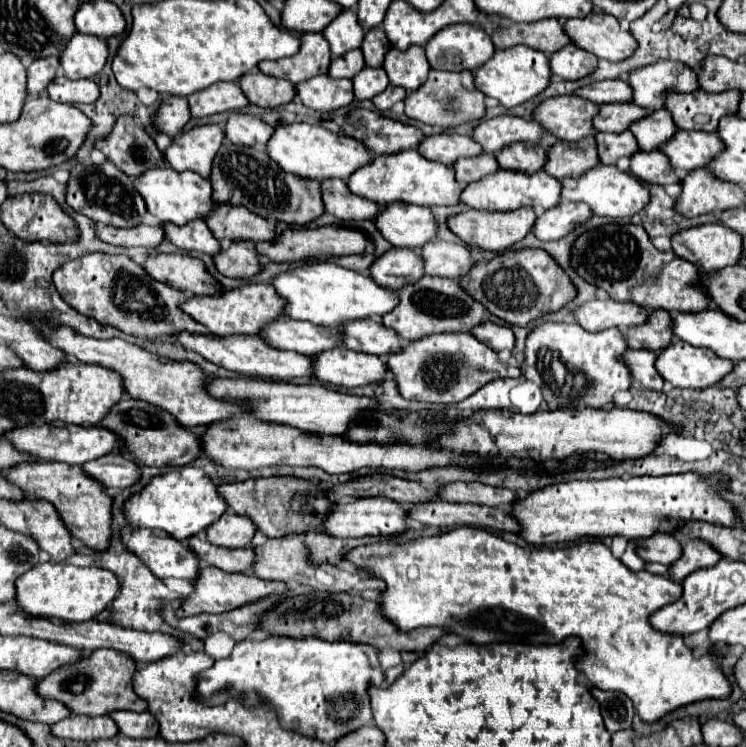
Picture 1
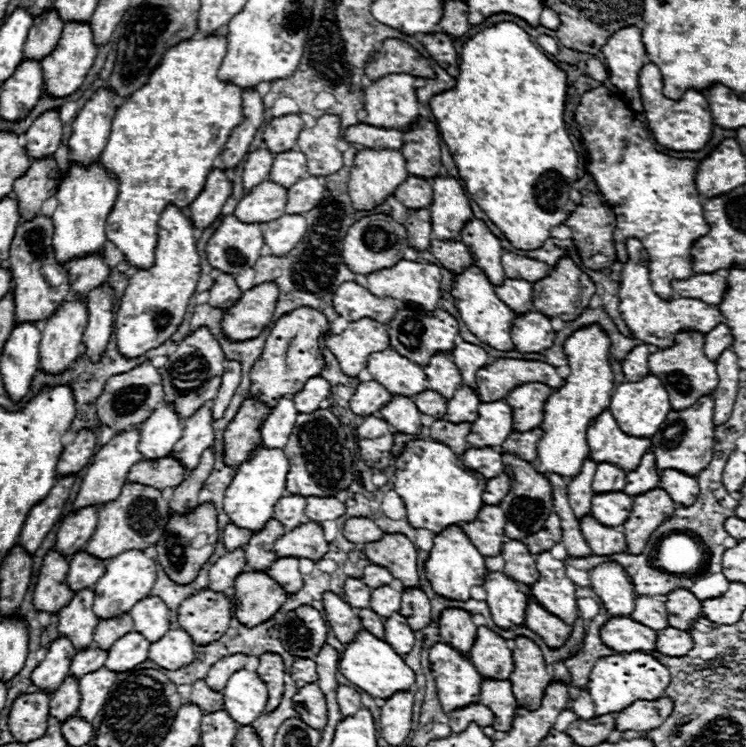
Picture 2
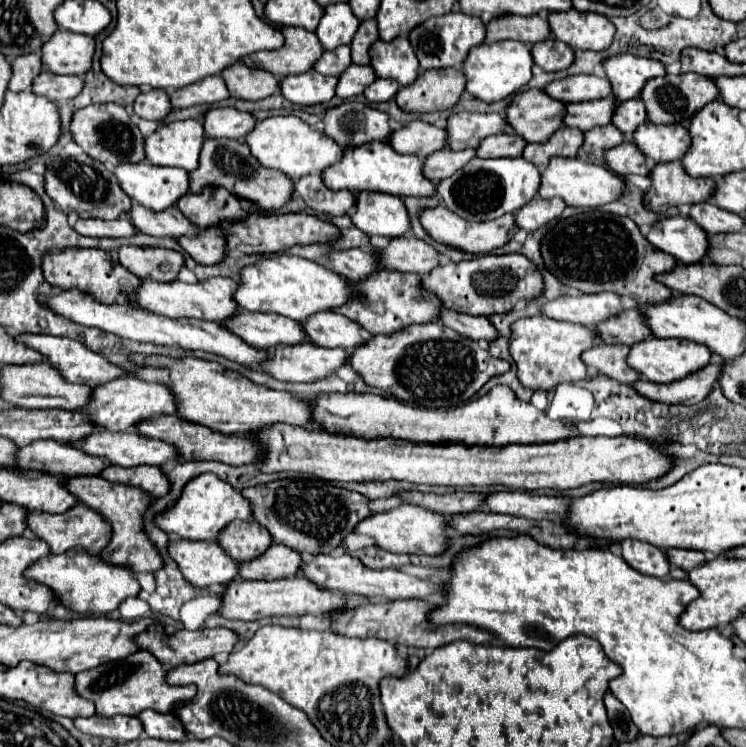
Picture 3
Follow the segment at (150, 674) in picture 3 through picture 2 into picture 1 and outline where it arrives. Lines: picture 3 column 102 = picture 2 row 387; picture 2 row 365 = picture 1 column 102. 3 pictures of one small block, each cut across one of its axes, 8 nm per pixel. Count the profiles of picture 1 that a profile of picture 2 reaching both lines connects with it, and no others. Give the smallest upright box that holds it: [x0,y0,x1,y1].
[36,650,146,716]

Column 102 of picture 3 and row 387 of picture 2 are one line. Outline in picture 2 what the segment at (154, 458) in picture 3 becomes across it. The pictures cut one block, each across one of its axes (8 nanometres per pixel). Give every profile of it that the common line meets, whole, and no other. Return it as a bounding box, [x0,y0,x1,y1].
[424,354,462,400]

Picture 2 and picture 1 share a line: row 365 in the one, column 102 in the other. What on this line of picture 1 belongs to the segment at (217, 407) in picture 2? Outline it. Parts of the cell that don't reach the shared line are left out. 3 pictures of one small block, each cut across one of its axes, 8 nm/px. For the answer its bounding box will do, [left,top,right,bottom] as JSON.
[98,224,164,248]

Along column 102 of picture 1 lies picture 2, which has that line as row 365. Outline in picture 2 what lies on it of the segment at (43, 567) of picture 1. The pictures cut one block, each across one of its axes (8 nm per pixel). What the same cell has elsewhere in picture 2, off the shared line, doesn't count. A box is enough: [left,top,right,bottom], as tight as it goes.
[536,326,614,478]

